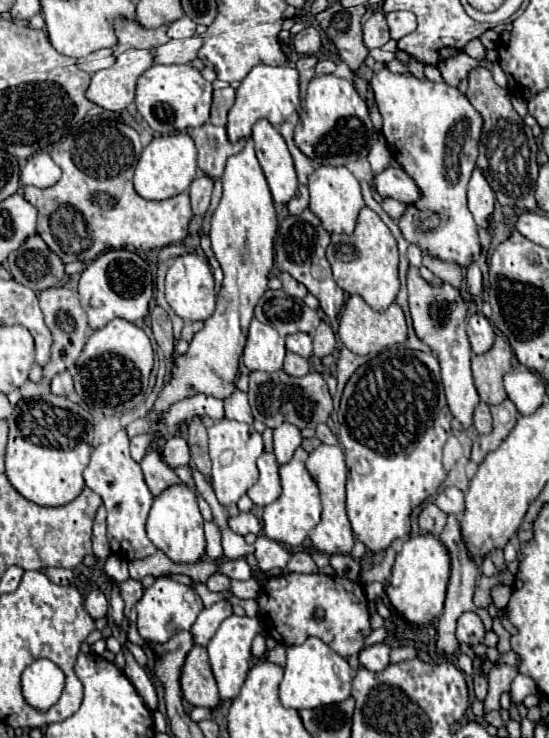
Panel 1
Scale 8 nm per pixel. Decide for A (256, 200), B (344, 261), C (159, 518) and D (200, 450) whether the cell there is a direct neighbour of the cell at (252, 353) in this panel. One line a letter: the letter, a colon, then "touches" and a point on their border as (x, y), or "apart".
A: touches (245, 341)
B: apart
C: apart
D: apart

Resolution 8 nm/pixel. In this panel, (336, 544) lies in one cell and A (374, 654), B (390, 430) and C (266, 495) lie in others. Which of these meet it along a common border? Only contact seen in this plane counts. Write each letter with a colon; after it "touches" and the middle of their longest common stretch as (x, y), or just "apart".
A: apart
B: touches (345, 490)
C: apart

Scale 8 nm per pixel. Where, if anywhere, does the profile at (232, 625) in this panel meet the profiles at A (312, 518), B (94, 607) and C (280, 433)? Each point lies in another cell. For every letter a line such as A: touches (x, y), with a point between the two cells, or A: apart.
A: apart
B: apart
C: apart

